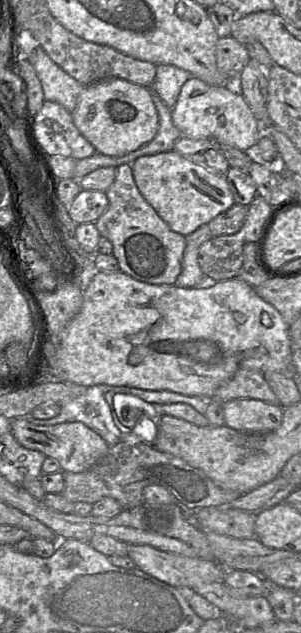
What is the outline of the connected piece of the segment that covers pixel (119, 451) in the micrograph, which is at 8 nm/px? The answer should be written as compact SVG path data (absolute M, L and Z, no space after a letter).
M186 403L172 404L149 404L149 408L157 412L142 413L139 412L139 420L134 426L125 426L121 421L121 425L125 427L121 432L121 438L117 445L109 446L107 454L88 470L79 473L66 472L64 474L64 489L61 495L68 501L76 504L78 502L86 502L94 504L103 497L109 496L115 498L122 506L123 510L135 508L142 503L143 489L148 485L160 485L170 492L177 503L186 506L189 509L196 510L204 507L217 507L222 504L231 502L241 496L240 493L219 487L215 482L208 478L205 473L188 464L183 459L176 457L170 453L163 452L157 448L157 437L159 432L159 421L163 416L172 416L184 419L199 427L207 427L210 425L205 415L198 412L195 408Z

